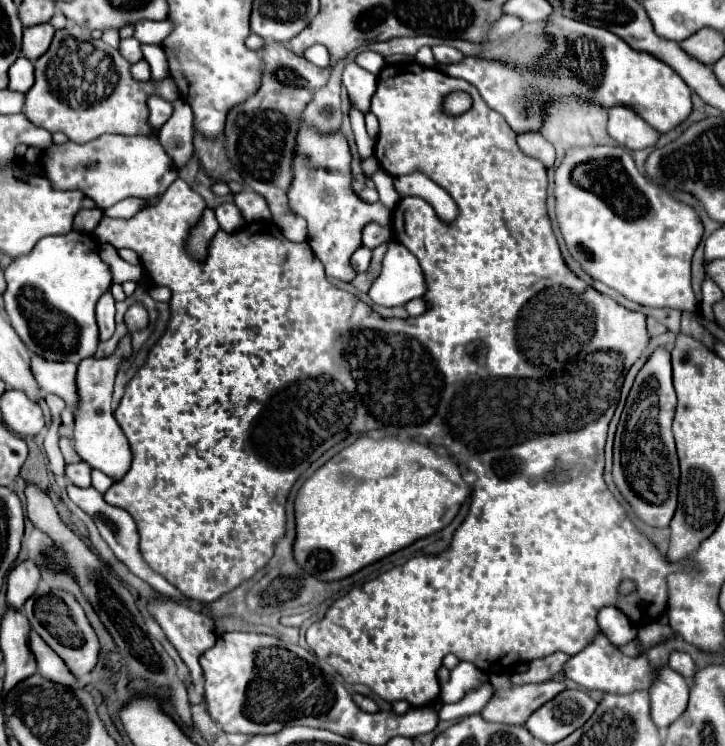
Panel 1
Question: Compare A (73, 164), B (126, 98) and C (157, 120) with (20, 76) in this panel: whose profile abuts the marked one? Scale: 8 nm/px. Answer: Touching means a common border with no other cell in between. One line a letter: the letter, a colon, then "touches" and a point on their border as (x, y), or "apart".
A: apart
B: touches (34, 78)
C: apart

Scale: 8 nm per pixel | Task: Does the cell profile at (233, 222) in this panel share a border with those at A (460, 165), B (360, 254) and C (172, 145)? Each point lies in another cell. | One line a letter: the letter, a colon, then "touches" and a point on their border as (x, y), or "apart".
A: touches (232, 232)
B: apart
C: apart

